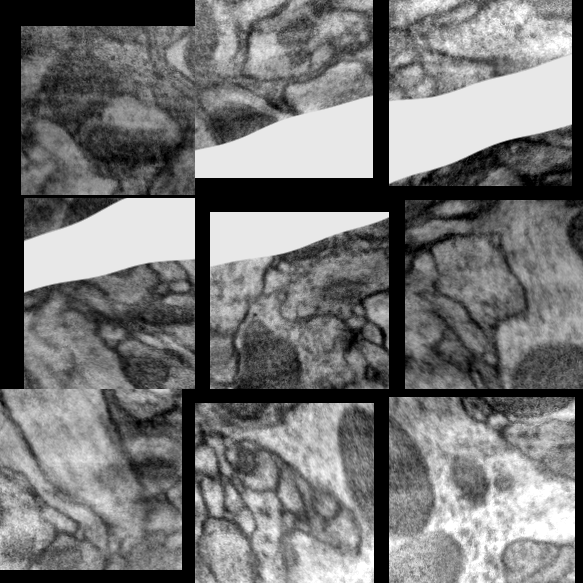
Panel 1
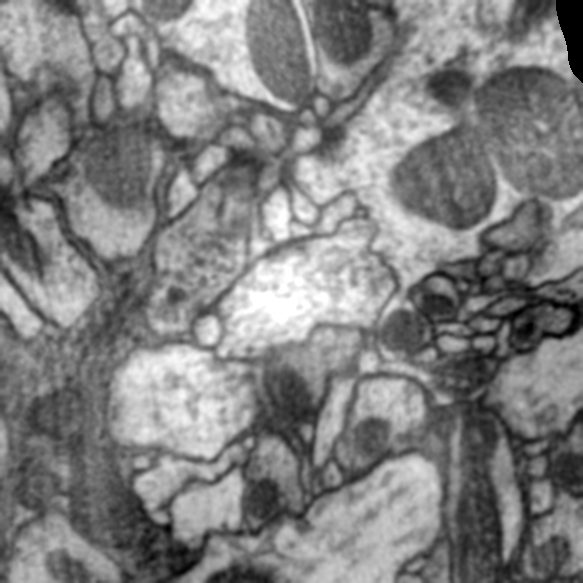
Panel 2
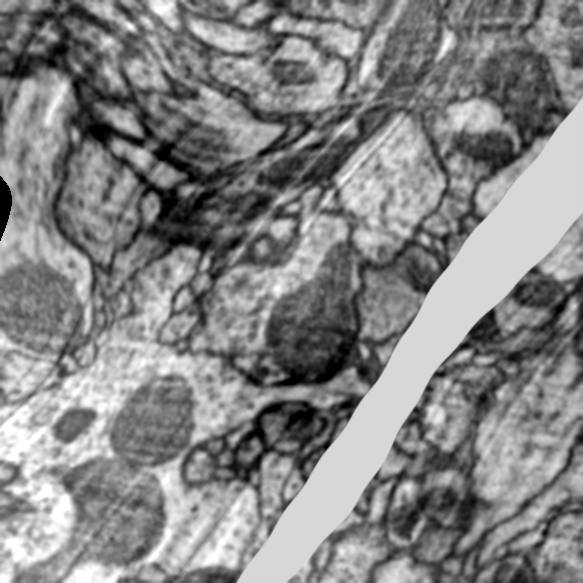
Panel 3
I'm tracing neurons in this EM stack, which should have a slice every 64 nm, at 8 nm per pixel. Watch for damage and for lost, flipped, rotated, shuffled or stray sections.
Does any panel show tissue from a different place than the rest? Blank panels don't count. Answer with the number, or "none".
none

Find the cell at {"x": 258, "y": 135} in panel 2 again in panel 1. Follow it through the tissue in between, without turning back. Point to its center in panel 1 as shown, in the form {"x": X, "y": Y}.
{"x": 456, "y": 353}

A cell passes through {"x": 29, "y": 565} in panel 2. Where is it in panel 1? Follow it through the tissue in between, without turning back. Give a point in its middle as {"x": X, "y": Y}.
{"x": 26, "y": 35}

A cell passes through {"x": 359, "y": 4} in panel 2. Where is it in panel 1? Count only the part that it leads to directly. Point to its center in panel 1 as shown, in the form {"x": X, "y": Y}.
{"x": 538, "y": 441}

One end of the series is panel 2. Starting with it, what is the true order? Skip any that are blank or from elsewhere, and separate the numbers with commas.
2, 3, 1

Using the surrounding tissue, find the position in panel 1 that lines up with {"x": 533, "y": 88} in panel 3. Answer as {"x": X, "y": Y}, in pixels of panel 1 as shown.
{"x": 71, "y": 87}

